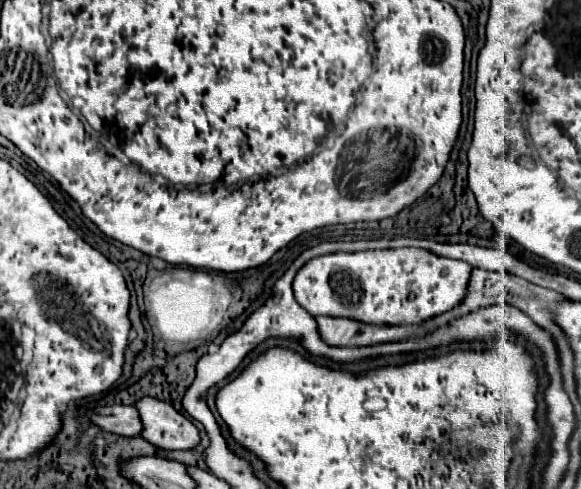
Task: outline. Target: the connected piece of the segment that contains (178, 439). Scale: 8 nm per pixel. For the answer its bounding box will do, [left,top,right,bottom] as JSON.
[134,396,200,450]

